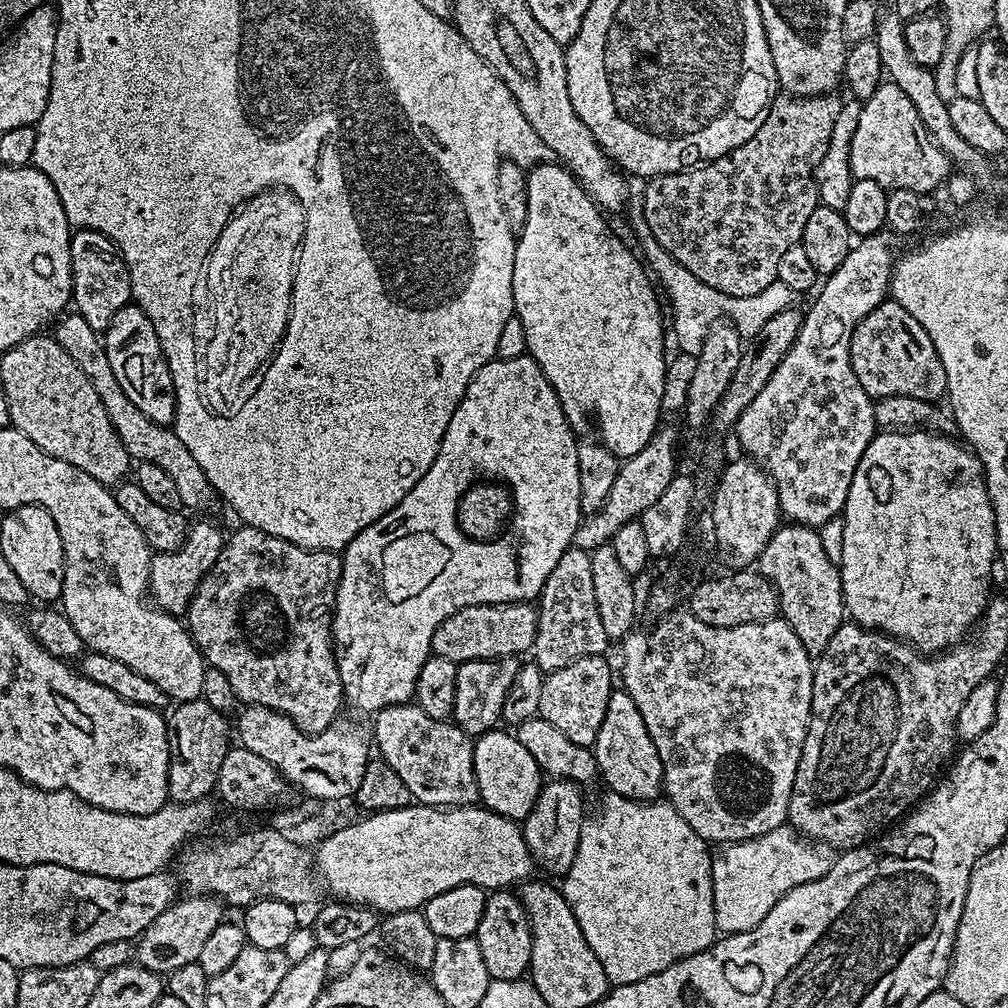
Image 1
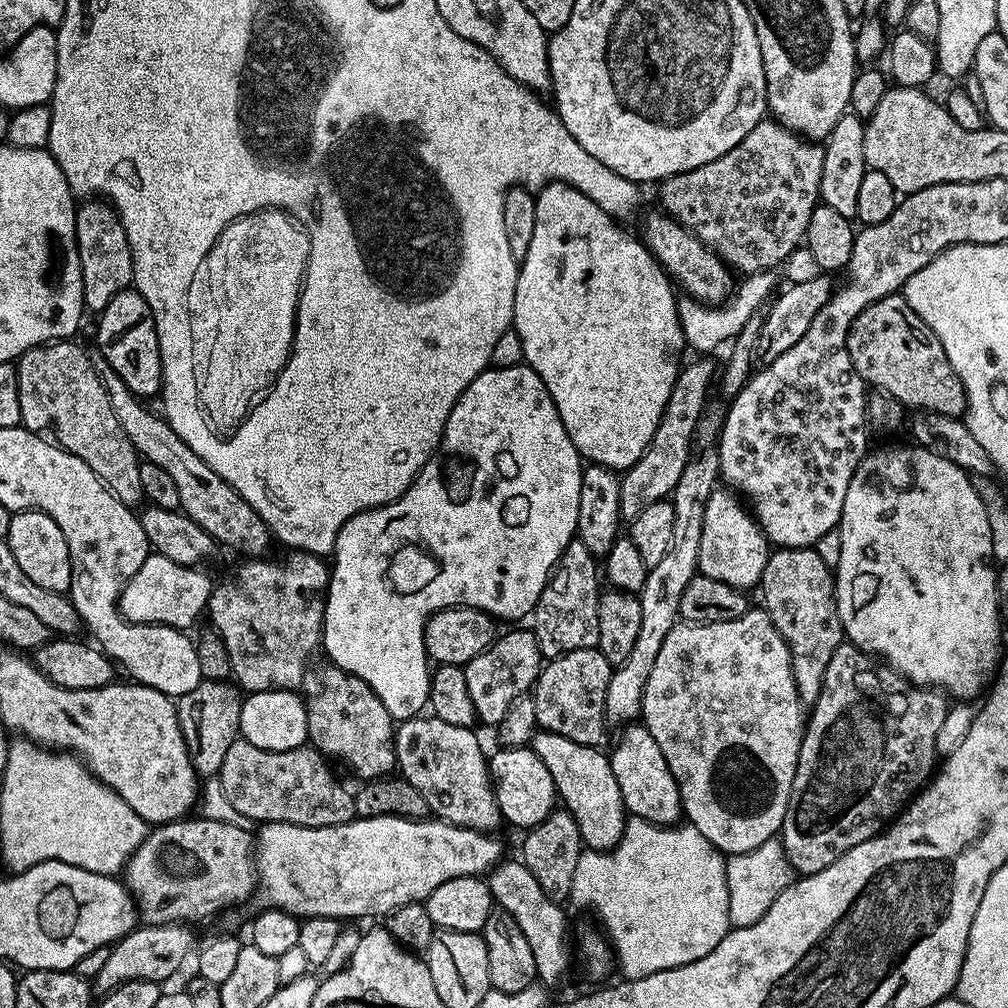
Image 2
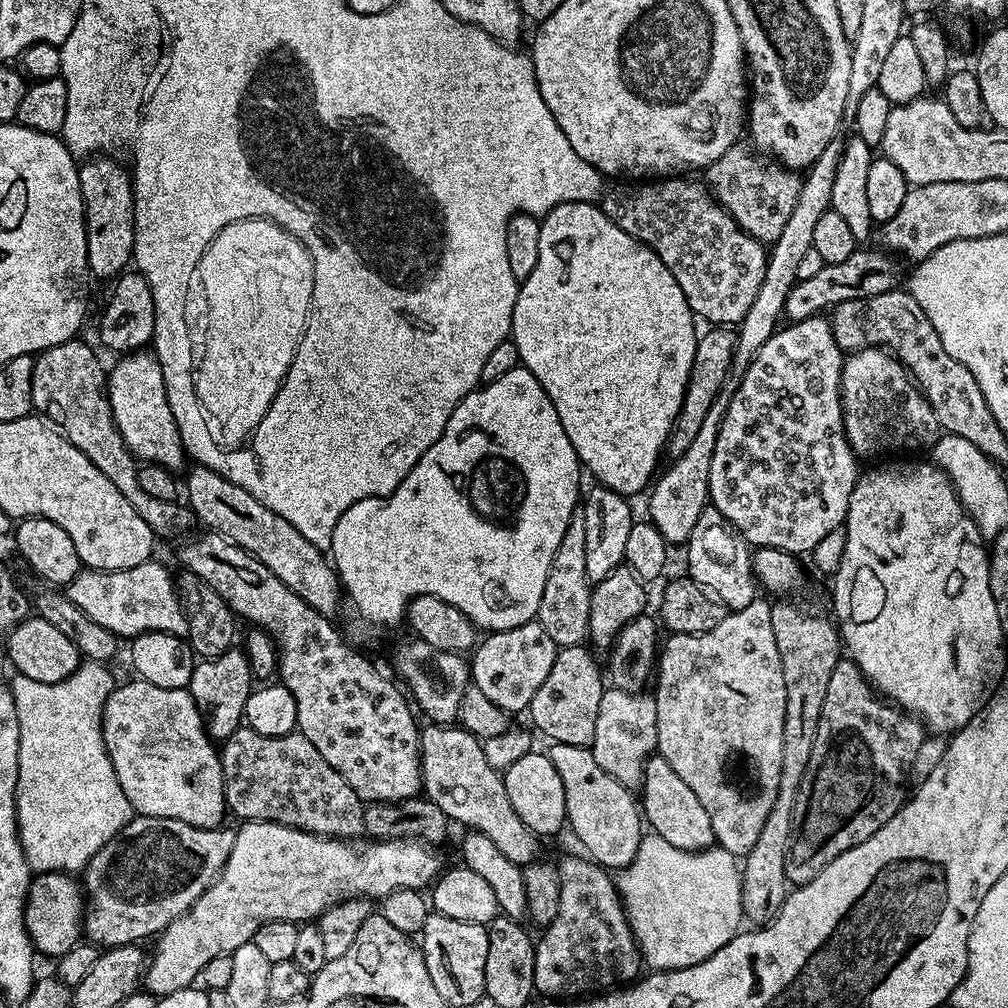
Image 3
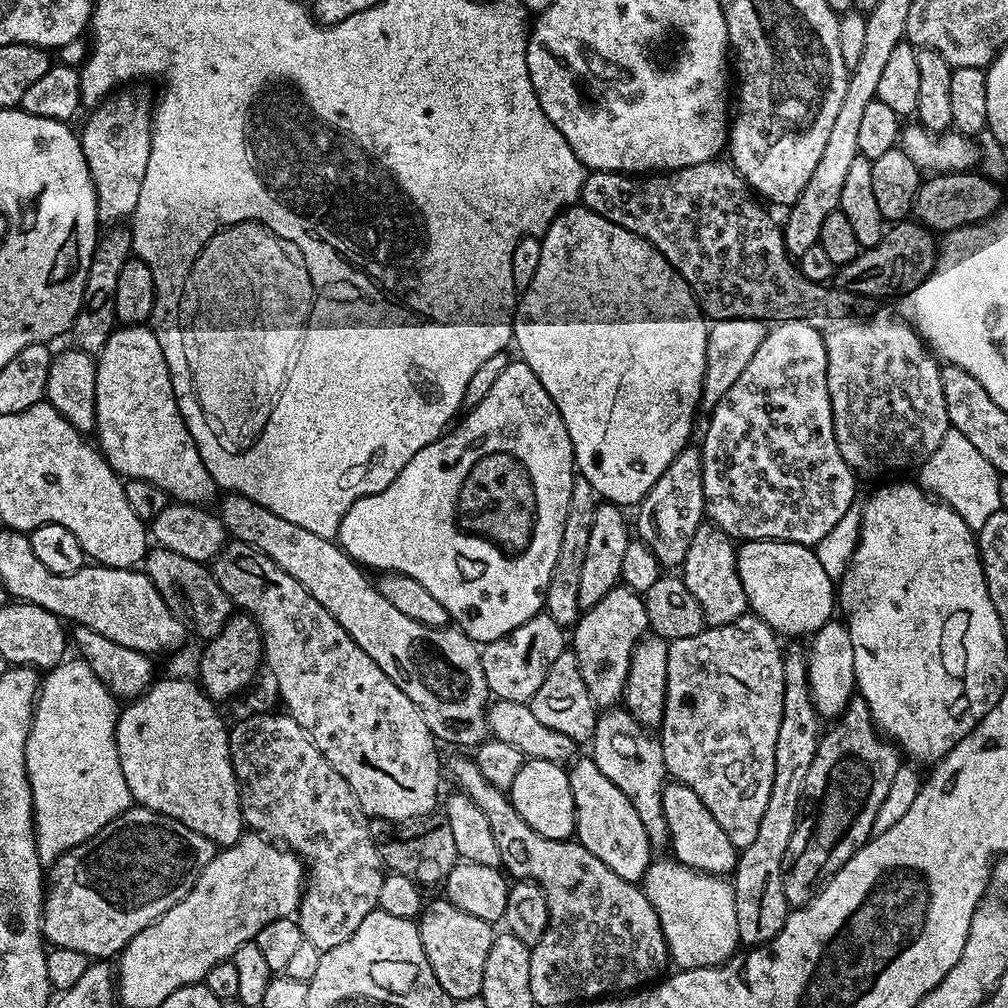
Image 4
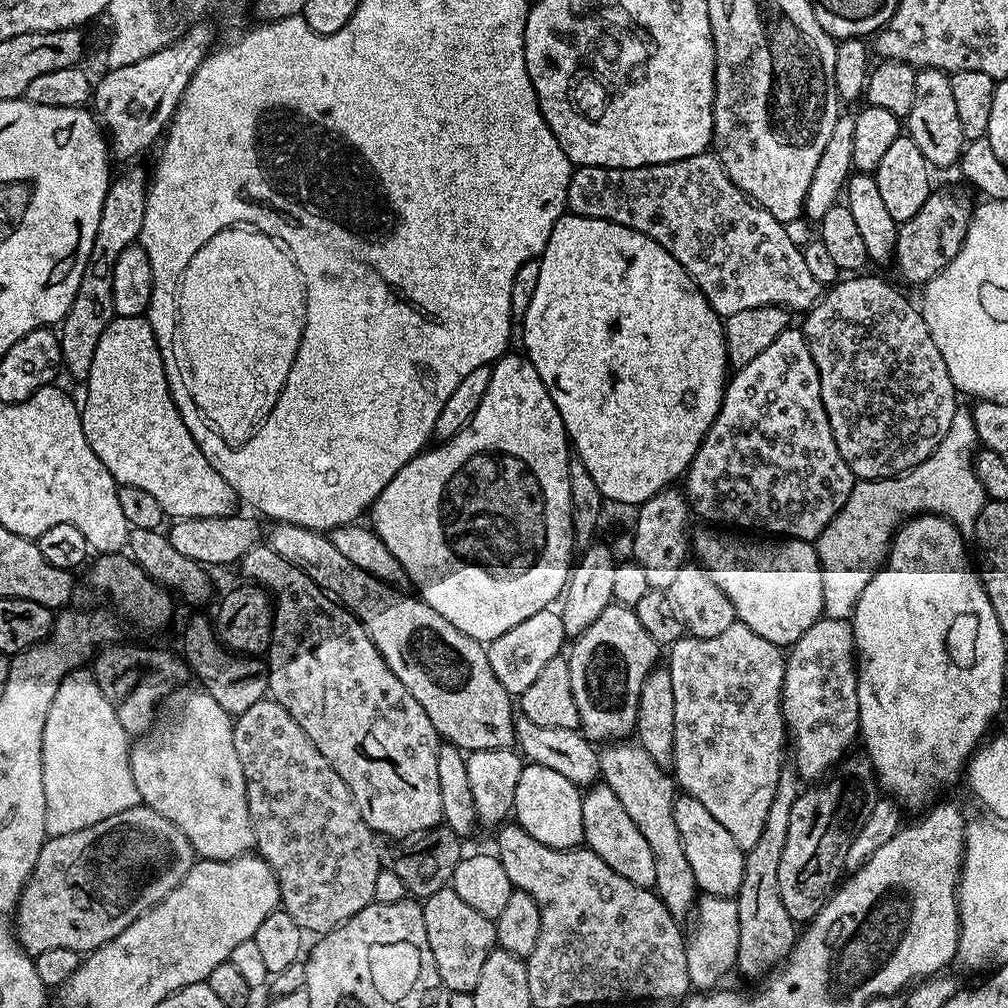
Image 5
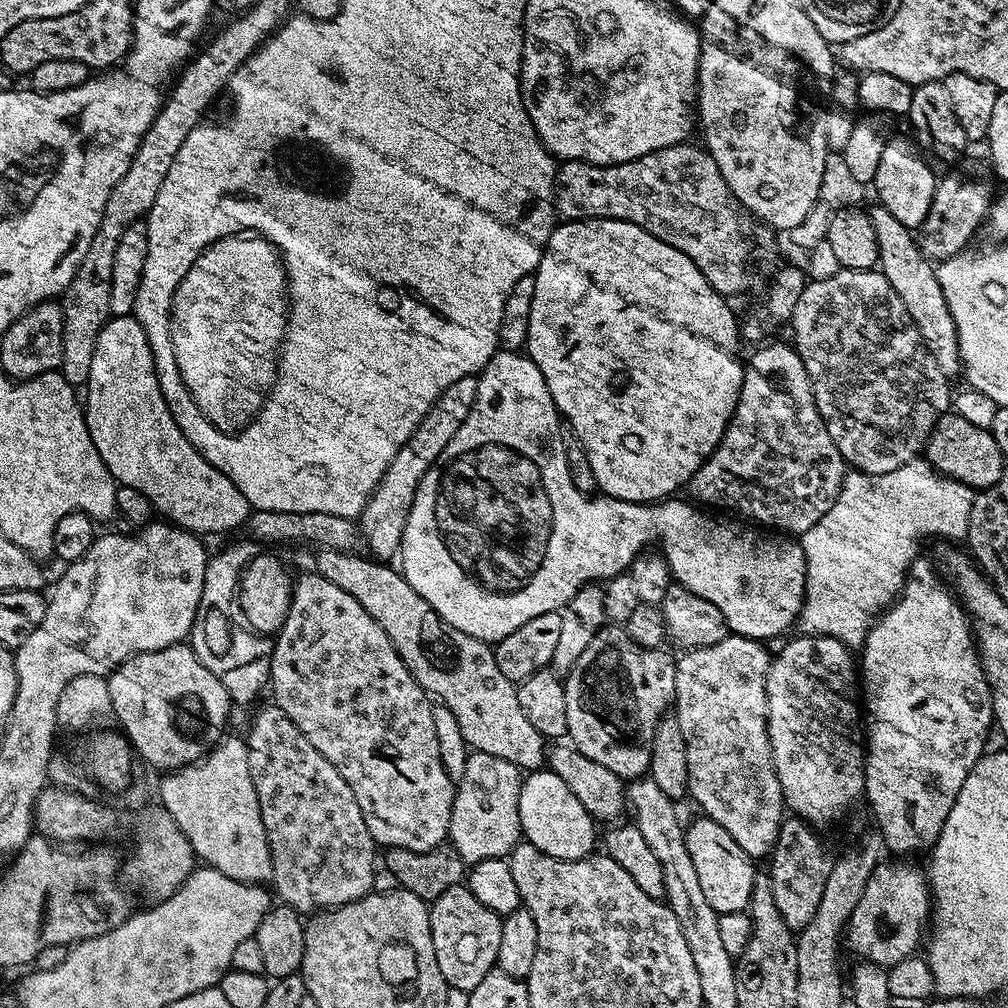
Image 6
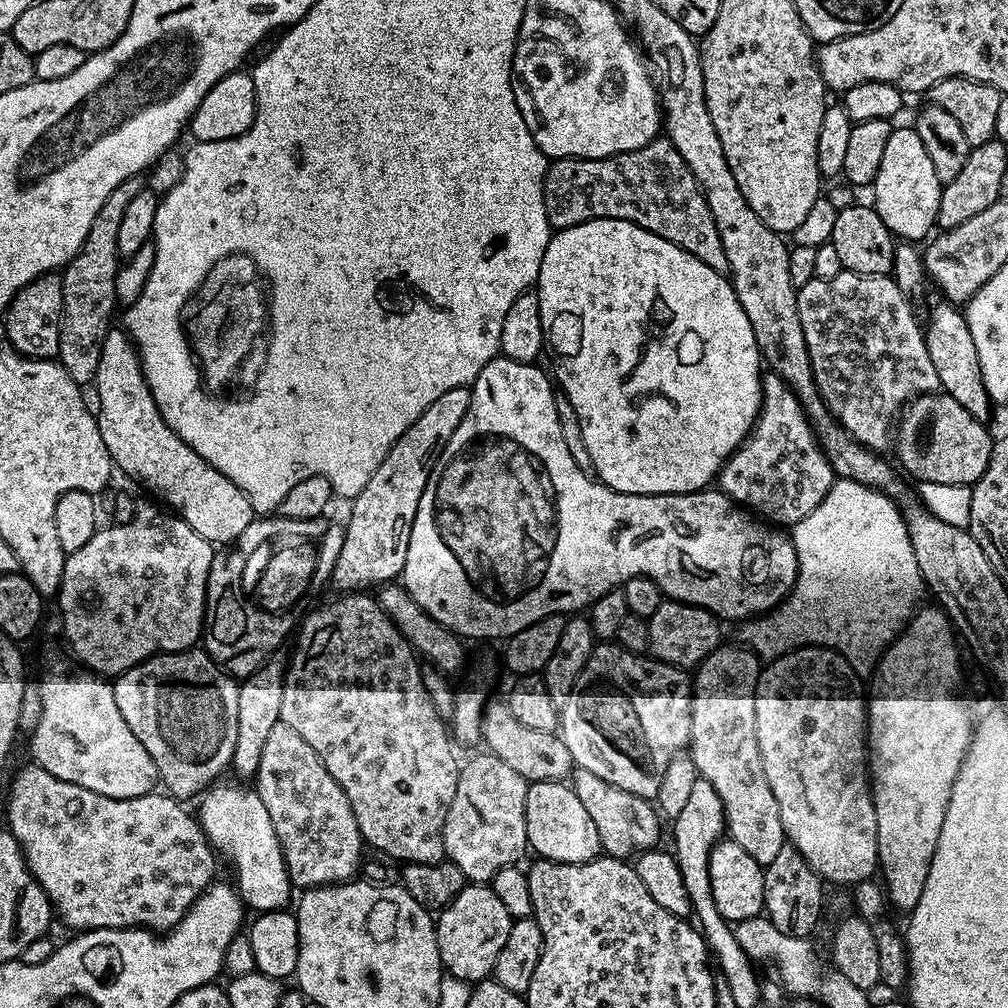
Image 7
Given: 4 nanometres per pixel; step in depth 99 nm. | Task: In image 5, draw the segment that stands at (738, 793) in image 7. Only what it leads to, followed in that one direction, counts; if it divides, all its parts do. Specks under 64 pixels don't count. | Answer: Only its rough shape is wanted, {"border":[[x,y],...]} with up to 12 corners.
{"border":[[685,635],[674,780],[747,850],[780,770],[785,653]]}

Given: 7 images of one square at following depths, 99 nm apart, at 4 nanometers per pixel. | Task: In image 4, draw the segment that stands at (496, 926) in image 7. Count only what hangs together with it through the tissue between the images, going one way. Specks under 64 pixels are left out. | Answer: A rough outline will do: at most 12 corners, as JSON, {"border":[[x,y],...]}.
{"border":[[446,898],[418,916],[422,950],[453,1002],[482,990],[493,925]]}

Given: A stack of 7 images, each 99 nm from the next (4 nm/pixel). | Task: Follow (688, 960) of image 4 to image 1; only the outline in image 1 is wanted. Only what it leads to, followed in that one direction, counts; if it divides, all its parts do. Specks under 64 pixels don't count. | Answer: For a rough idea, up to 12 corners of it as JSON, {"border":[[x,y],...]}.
{"border":[[608,792],[562,891],[613,985],[715,944],[709,841]]}

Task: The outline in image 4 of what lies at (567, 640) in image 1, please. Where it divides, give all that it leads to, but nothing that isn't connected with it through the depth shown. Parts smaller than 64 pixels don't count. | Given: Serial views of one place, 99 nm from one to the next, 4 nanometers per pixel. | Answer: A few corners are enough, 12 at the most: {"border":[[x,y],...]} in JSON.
{"border":[[573,479],[558,562],[546,586],[546,615],[575,625],[578,586],[600,495]]}

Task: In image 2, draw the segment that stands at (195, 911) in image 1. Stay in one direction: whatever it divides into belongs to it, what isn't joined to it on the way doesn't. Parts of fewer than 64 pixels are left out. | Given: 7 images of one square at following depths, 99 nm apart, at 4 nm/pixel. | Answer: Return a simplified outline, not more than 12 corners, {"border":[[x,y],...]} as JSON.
{"border":[[187,923],[144,924],[108,948],[97,993],[165,982],[193,955]]}

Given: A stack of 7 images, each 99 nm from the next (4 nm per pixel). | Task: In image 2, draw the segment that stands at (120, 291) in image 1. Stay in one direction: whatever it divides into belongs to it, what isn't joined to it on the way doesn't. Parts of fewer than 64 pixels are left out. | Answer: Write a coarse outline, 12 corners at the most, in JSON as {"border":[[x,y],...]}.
{"border":[[77,207],[84,307],[106,310],[132,284],[132,251],[116,209]]}

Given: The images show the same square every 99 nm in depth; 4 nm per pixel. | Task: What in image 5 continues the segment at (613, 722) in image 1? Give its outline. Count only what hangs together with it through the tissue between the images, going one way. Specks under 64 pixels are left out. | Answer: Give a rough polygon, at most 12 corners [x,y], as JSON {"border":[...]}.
{"border":[[693,796],[674,823],[697,889],[735,898],[745,849]]}

